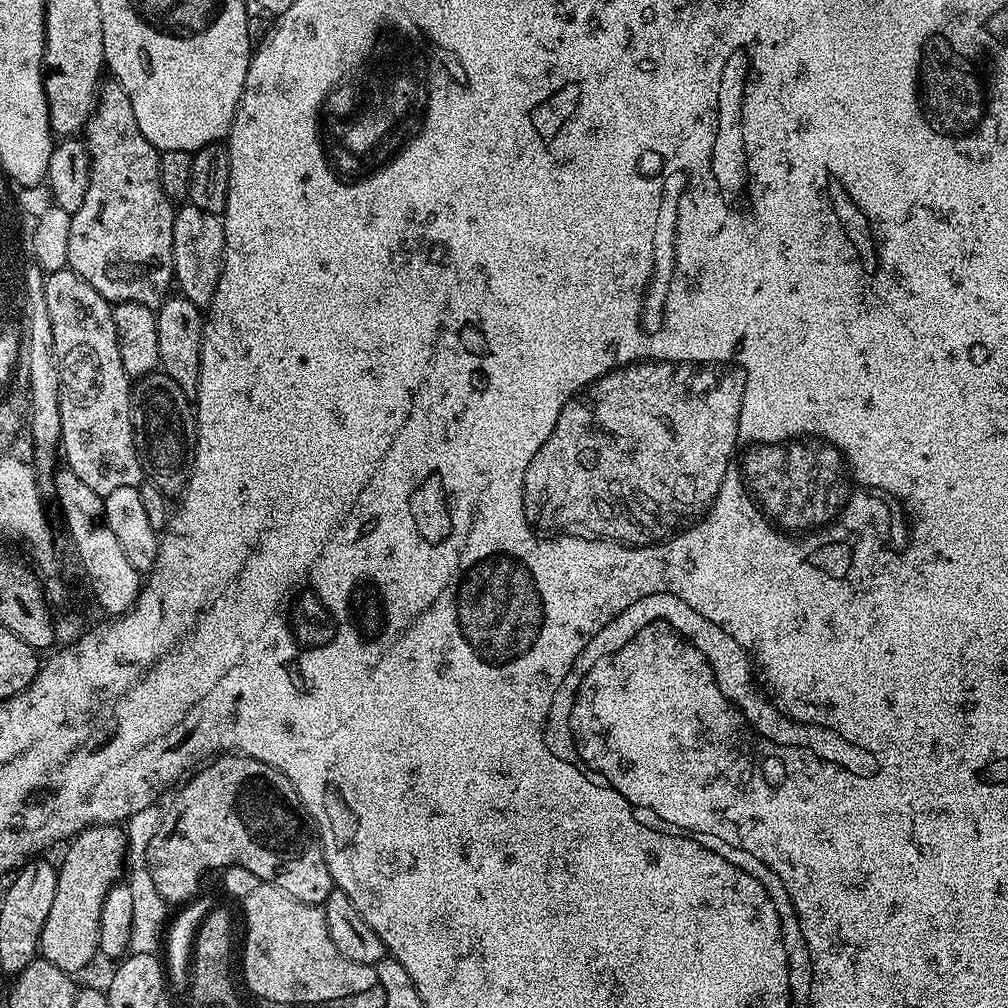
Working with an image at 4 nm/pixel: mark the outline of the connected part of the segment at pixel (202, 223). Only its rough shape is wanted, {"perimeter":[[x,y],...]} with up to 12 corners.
{"perimeter":[[176,208],[179,295],[207,309],[224,261],[224,221]]}

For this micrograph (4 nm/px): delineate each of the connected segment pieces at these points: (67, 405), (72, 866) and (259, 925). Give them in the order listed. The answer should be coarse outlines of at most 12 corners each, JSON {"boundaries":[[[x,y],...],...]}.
{"boundaries":[[[44,278],[63,463],[105,497],[139,488],[113,305]],[[82,829],[59,861],[39,955],[77,974],[97,959],[122,829]],[[261,882],[242,898],[248,980],[331,1005],[377,987],[321,905]]]}

